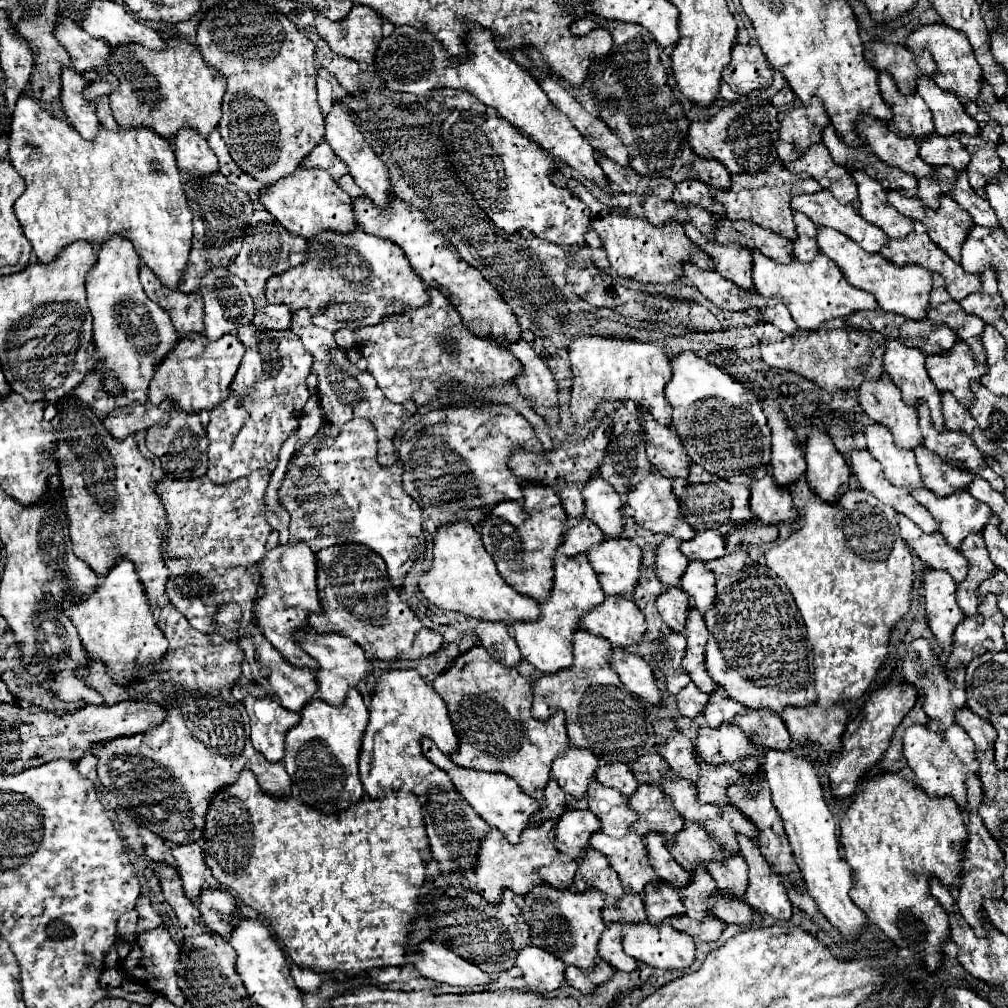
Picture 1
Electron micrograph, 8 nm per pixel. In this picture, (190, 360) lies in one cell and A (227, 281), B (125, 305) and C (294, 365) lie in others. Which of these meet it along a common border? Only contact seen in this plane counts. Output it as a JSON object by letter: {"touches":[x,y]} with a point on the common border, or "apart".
{"A":{"touches":[219,337]},"B":{"touches":[151,379]},"C":{"touches":[235,373]}}

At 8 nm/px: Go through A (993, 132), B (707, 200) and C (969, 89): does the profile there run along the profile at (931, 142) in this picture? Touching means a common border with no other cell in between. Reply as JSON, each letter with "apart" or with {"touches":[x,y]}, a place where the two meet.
{"A":{"touches":[965,150]},"B":"apart","C":"apart"}

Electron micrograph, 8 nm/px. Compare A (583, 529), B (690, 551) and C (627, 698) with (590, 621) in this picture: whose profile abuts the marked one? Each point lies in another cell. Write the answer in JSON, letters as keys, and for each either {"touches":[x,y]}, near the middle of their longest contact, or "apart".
{"A":"apart","B":"apart","C":{"touches":[597,635]}}

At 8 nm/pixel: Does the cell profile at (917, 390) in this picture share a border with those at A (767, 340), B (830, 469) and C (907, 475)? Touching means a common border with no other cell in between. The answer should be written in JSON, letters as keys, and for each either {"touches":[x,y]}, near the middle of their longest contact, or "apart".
{"A":{"touches":[882,355]},"B":"apart","C":"apart"}

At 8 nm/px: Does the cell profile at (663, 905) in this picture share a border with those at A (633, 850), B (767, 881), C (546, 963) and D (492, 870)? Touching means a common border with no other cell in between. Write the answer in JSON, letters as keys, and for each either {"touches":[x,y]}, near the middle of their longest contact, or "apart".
{"A":{"touches":[649,883]},"B":"apart","C":"apart","D":"apart"}

